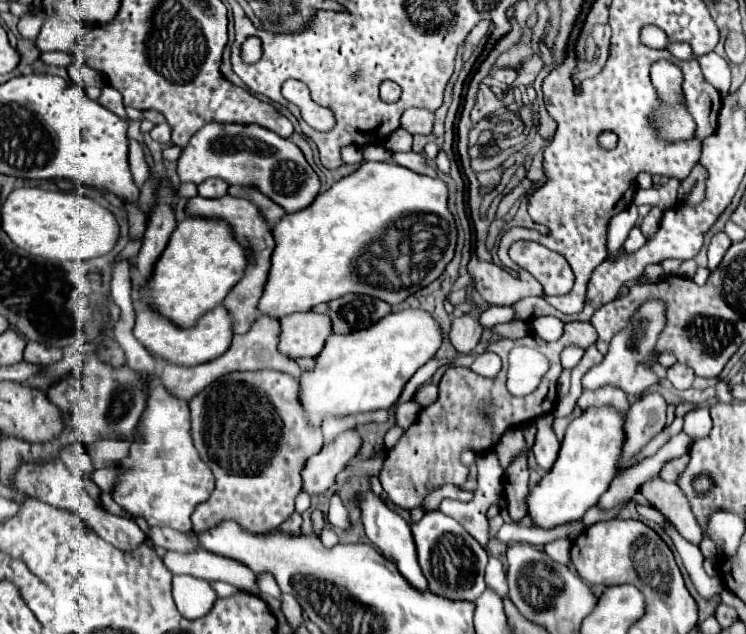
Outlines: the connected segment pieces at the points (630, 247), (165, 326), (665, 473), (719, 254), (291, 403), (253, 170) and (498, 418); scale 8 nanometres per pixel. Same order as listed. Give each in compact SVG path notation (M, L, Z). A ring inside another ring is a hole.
M636 226L636 228L632 228L632 230L630 230L628 240L624 242L624 252L636 252L638 248L642 248L642 246L644 246L644 242L646 242L646 238L644 238L644 234L640 232L640 228Z
M144 306L142 312L136 314L136 326L134 326L134 336L150 350L152 356L162 358L172 364L184 364L184 366L194 366L194 364L204 364L208 360L214 360L222 356L232 342L232 318L226 308L218 306L210 312L206 312L192 328L180 328L162 314L158 314L154 308Z
M682 456L682 458L676 458L676 460L668 462L668 464L662 468L660 478L666 480L666 482L678 482L678 476L682 474L682 470L686 470L688 460L690 460L690 456Z
M720 232L712 238L712 242L708 246L708 270L710 272L714 272L718 268L718 264L722 262L728 248L730 248L730 238L724 232Z
M258 370L258 372L232 372L212 384L208 384L202 392L198 392L192 400L190 400L190 412L192 412L192 438L194 438L194 446L200 454L200 458L210 466L210 470L214 472L216 476L216 488L214 492L210 494L210 498L206 502L202 502L194 514L192 514L192 524L194 524L194 530L208 530L210 526L216 526L218 522L224 522L224 520L234 520L234 522L242 522L242 526L246 526L246 530L256 530L256 532L268 532L268 530L276 530L292 512L294 512L294 498L298 496L298 492L302 490L302 468L306 464L306 460L314 454L318 454L324 446L324 440L322 440L322 430L320 428L314 428L308 418L306 418L306 410L302 408L300 404L300 384L282 374L282 372L276 372L276 370Z
M206 124L182 150L178 176L182 182L192 184L200 184L208 178L222 178L230 184L256 186L286 212L308 208L320 192L320 180L306 162L302 150L292 140L284 140L258 124Z
M570 322L564 326L564 334L556 342L546 342L542 340L536 332L526 334L524 338L518 340L508 340L508 338L498 338L486 346L488 352L496 352L502 358L502 372L496 378L484 378L474 374L470 368L464 366L450 366L446 374L440 380L438 386L438 400L420 410L416 422L408 428L408 432L402 434L398 444L386 452L386 460L380 472L380 482L386 492L386 496L400 508L412 510L422 504L422 500L436 490L442 484L454 484L462 486L468 478L468 466L460 462L460 454L464 450L472 452L488 452L492 450L500 436L514 426L522 426L528 420L534 420L538 416L550 414L554 404L556 404L556 382L562 372L560 366L560 352L576 344L580 348L590 348L596 344L596 330L590 322ZM514 346L530 346L540 350L548 360L550 360L550 370L542 378L540 386L536 392L516 398L506 390L506 370L508 370L508 352Z

